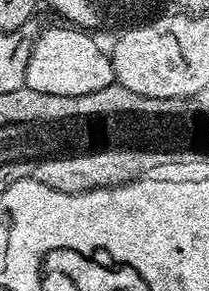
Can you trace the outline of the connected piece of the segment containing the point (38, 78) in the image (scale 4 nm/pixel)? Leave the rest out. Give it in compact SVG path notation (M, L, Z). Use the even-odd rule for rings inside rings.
M73 27L64 29L45 29L39 32L34 41L32 55L28 59L26 68L25 88L32 91L45 91L47 95L88 95L88 91L100 91L100 87L115 84L114 64L110 61L110 53L102 50L93 41L89 32Z

